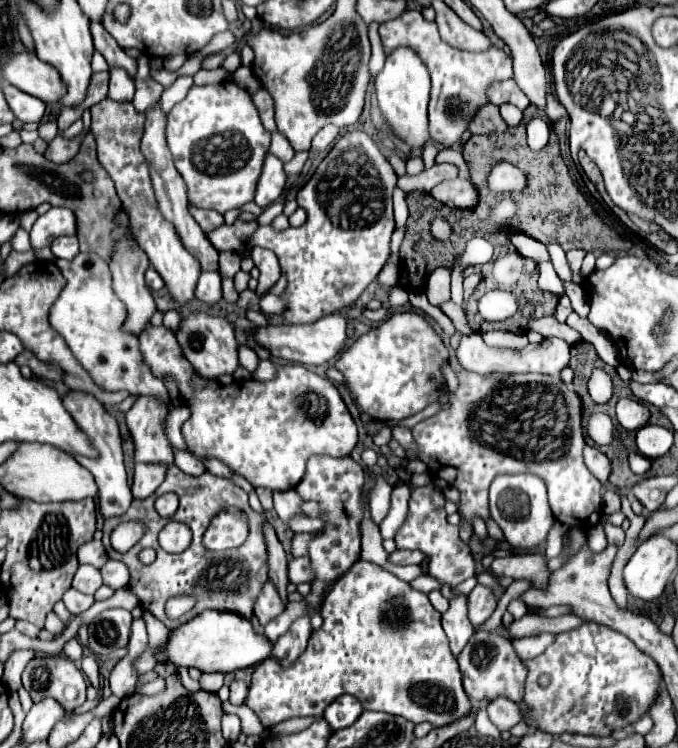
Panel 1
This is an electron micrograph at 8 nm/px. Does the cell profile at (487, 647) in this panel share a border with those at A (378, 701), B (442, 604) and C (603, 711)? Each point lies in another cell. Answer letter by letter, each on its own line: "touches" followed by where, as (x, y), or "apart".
A: touches (461, 680)
B: apart
C: touches (524, 682)

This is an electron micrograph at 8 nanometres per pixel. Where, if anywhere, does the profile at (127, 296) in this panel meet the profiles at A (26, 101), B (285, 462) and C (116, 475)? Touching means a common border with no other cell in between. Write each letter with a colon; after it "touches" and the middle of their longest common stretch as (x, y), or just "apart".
A: apart
B: touches (143, 329)
C: apart

